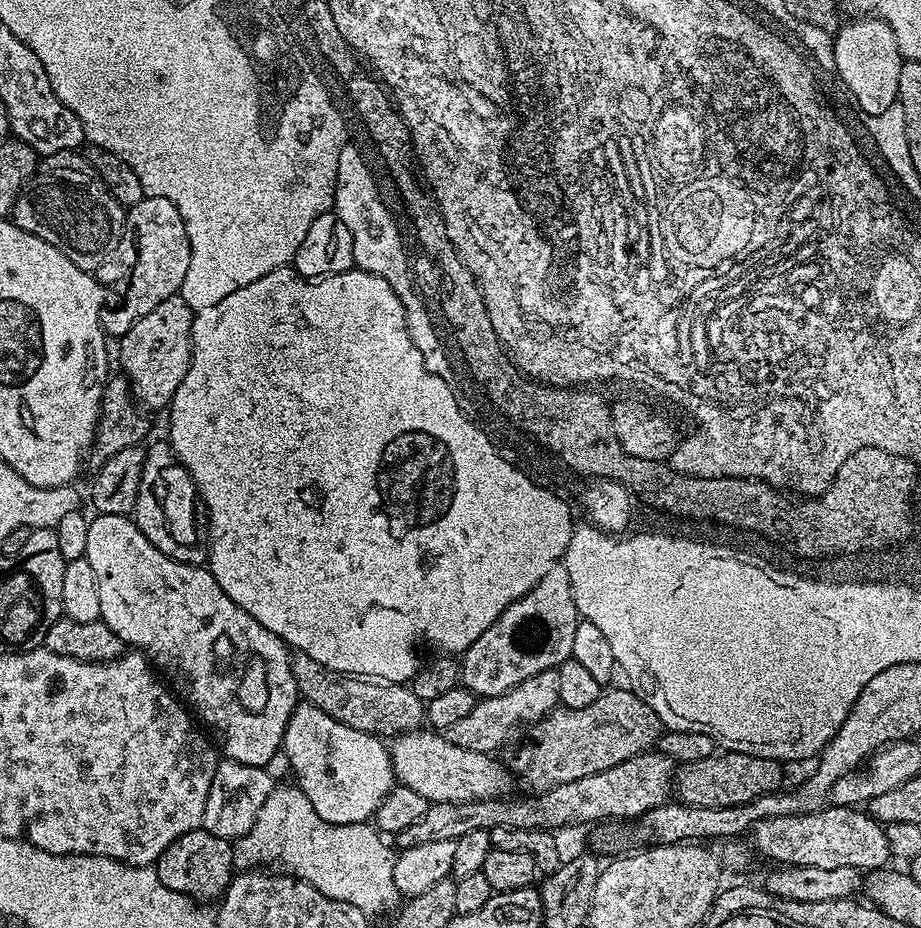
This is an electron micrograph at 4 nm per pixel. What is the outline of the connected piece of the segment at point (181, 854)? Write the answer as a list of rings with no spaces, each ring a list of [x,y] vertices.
[[[201,826],[170,842],[170,846],[166,846],[166,850],[162,850],[156,859],[154,867],[162,886],[197,902],[215,901],[223,897],[234,875],[232,850],[233,845],[223,835],[208,832]]]

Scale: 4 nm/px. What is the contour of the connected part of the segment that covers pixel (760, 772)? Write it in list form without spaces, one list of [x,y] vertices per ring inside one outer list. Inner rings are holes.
[[[724,750],[701,761],[680,764],[674,777],[674,792],[679,803],[690,806],[742,806],[746,802],[754,802],[760,796],[770,796],[781,791],[784,768],[781,761],[771,756]]]

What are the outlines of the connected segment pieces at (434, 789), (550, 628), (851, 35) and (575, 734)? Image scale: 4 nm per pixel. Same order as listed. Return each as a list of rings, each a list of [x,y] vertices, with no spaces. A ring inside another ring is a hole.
[[[435,730],[401,732],[391,737],[390,755],[395,779],[434,804],[504,798],[514,785],[509,769],[501,761],[500,765],[489,753],[466,750]]]
[[[556,562],[525,596],[506,608],[482,638],[462,653],[458,660],[459,683],[478,698],[497,696],[526,682],[526,678],[534,678],[534,674],[559,668],[572,655],[577,623],[570,574],[563,563]]]
[[[852,18],[849,24],[834,32],[832,53],[838,74],[851,93],[860,96],[860,104],[868,112],[880,112],[892,101],[892,92],[898,95],[898,74],[902,74],[904,57],[898,50],[898,38],[886,21],[879,18]]]
[[[616,687],[601,691],[600,697],[590,706],[582,706],[582,710],[558,706],[549,712],[535,725],[536,741],[518,745],[506,760],[511,775],[539,794],[559,784],[586,778],[586,774],[610,770],[610,766],[618,766],[626,758],[649,751],[662,735],[660,720],[639,694],[627,687]]]

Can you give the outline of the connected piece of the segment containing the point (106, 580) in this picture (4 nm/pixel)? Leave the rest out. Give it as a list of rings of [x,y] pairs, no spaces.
[[[96,514],[89,519],[88,525],[90,526],[90,531],[88,537],[86,537],[86,554],[84,559],[90,562],[91,568],[94,569],[94,579],[98,581],[98,602],[102,602],[100,620],[120,639],[124,640],[125,645],[131,646],[149,657],[155,658],[157,656],[164,664],[176,664],[180,660],[180,677],[176,680],[177,686],[180,687],[181,693],[179,692],[179,695],[181,697],[188,696],[189,701],[187,700],[187,703],[190,705],[191,711],[198,717],[199,723],[214,737],[219,751],[236,764],[262,768],[264,764],[270,761],[275,752],[282,748],[286,726],[290,722],[290,714],[298,703],[289,645],[285,644],[280,637],[274,635],[270,630],[266,630],[266,626],[262,626],[262,622],[258,622],[250,613],[242,610],[242,606],[235,604],[222,590],[222,586],[218,586],[218,582],[212,577],[207,567],[183,564],[174,558],[166,558],[166,554],[162,554],[162,550],[155,548],[136,529],[135,523],[128,516],[102,516]]]

